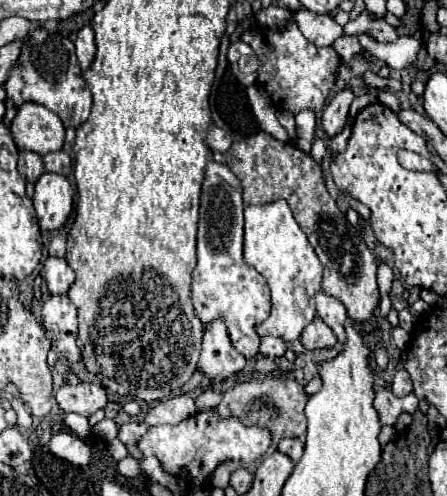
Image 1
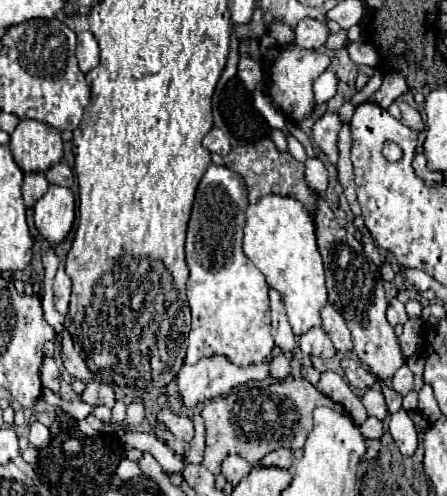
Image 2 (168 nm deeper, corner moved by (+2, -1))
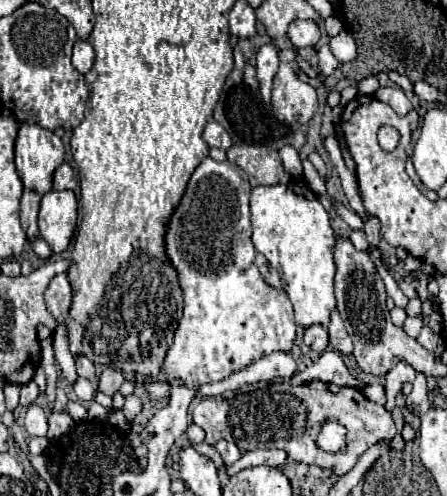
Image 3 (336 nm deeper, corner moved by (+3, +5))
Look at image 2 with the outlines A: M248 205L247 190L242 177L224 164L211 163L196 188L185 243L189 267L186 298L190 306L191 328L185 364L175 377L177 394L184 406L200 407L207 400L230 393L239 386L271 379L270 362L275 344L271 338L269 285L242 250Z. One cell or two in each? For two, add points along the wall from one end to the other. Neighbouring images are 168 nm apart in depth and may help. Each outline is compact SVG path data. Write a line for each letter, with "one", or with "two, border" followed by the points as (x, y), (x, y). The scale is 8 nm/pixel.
A: two, border (269, 362), (239, 365), (224, 354), (213, 353), (203, 356), (196, 362), (185, 364)

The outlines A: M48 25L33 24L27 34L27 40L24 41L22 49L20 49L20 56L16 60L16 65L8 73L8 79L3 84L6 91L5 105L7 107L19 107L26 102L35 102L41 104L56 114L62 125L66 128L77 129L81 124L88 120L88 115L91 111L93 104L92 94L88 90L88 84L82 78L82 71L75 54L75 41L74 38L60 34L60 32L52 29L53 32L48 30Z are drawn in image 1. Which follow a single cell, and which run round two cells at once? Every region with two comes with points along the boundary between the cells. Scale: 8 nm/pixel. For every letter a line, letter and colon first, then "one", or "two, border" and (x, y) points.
A: one

